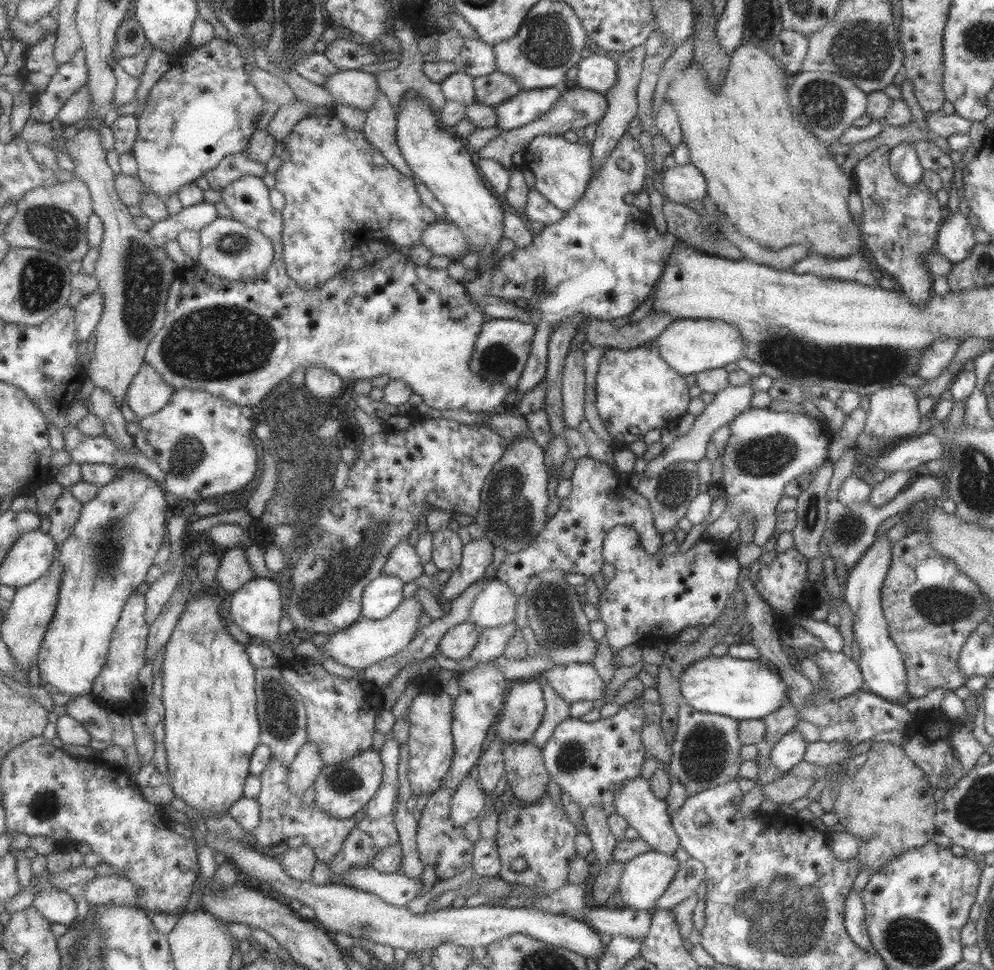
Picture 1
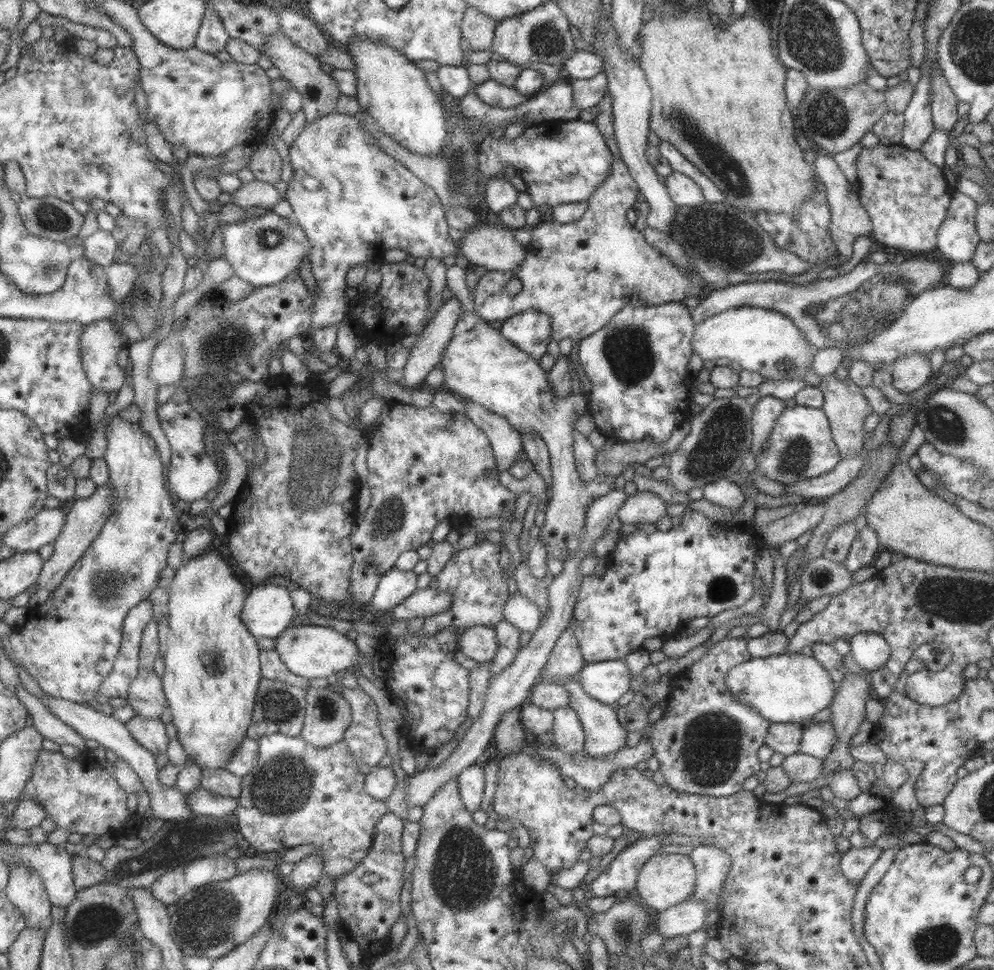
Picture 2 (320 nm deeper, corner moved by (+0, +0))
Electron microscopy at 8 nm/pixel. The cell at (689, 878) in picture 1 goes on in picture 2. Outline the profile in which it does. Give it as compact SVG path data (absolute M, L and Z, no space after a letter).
M693 844L689 856L696 874L689 900L701 902L707 910L713 910L731 866L729 855L715 845Z

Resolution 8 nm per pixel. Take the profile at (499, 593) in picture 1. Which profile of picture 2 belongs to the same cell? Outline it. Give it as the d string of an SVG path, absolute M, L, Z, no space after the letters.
M518 592L509 596L501 611L501 620L510 622L521 633L535 631L542 619L541 610Z

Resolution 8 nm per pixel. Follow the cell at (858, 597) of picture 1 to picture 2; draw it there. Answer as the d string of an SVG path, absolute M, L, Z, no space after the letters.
M856 633L847 642L849 643L848 656L851 656L864 672L873 672L889 660L889 646L880 635Z

